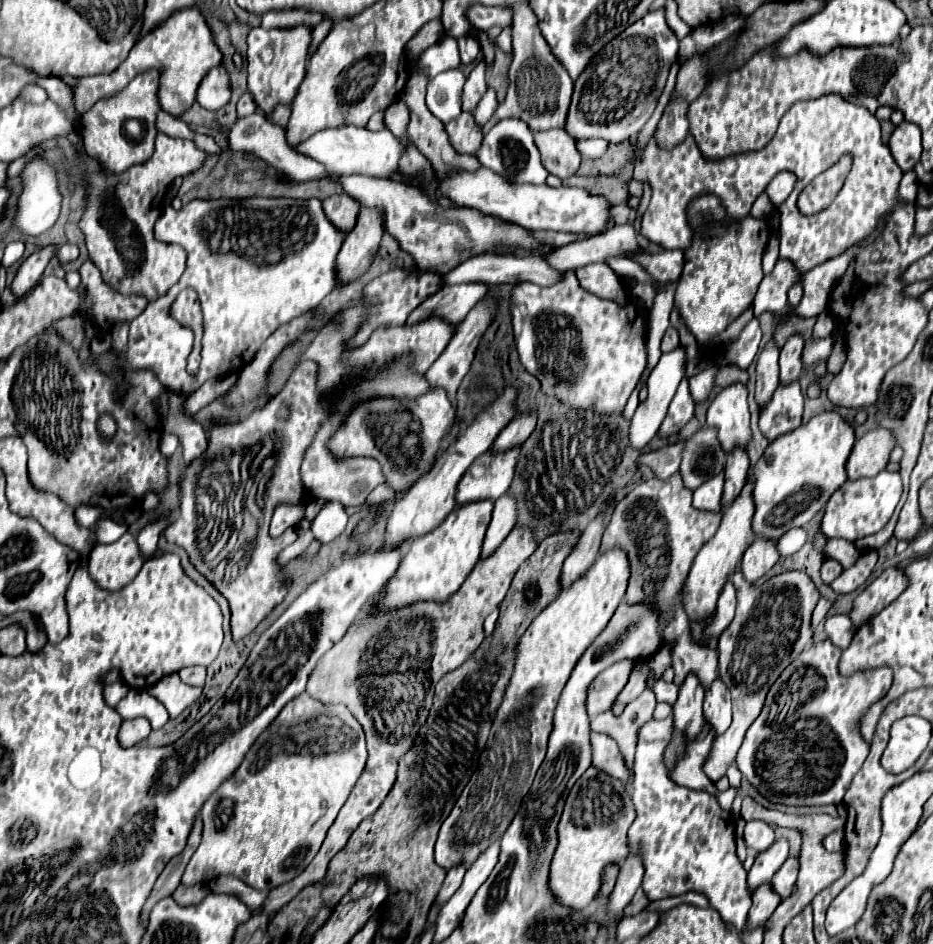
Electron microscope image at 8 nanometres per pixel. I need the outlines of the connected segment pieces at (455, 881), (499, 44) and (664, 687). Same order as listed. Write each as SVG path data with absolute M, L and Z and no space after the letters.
M459 863L459 865L455 865L455 867L451 867L451 869L447 871L447 877L445 877L445 881L443 881L443 887L441 887L435 903L445 903L445 901L451 899L451 895L459 889L465 871L467 871L467 865L465 865L465 863Z
M511 27L504 28L502 32L497 37L495 37L493 45L495 45L497 49L505 51L505 53L511 53L512 52Z
M649 677L649 681L647 681L649 685L651 685L651 689L655 691L655 697L657 697L657 701L661 703L669 703L669 705L673 705L675 703L675 699L677 699L677 691L679 691L679 687L675 687L673 683L665 683L663 679L661 681L655 681L655 679L651 679Z

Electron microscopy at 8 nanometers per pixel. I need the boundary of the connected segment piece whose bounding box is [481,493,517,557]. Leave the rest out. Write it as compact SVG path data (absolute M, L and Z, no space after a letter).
M505 493L495 501L493 519L485 535L481 557L491 555L505 541L505 537L515 527L515 523L517 523L517 499L511 493Z

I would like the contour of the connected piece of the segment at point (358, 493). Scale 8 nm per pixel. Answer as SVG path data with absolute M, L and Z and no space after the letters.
M321 431L315 433L311 445L307 447L305 451L305 457L303 457L303 463L301 463L301 483L305 487L305 491L311 495L311 497L323 497L323 499L329 499L329 501L339 501L343 505L351 505L351 507L357 507L357 505L363 505L369 491L375 489L377 485L381 483L387 483L383 473L381 473L381 467L375 459L347 459L347 461L335 461L331 459L329 451L327 451L327 439L325 435L319 435Z

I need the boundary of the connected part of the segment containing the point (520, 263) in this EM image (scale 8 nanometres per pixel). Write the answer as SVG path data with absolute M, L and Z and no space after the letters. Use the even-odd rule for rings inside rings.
M479 255L475 259L469 259L469 263L463 263L463 267L457 267L455 271L443 275L447 279L447 285L451 283L471 283L481 281L485 285L517 285L517 283L535 283L541 287L551 287L563 279L565 271L553 269L543 259L531 259L531 257L513 257L513 255Z

